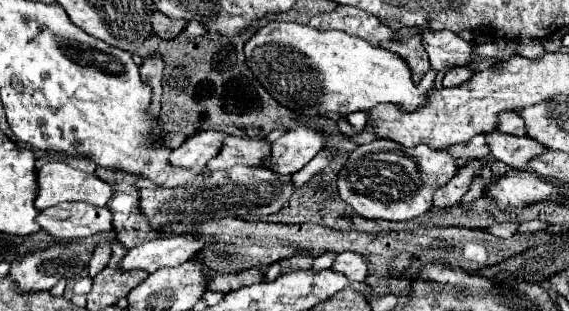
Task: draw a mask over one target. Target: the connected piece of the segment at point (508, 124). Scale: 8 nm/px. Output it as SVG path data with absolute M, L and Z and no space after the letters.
M501 112L499 114L499 124L497 130L505 134L515 134L515 136L525 136L525 126L523 120L515 112Z

